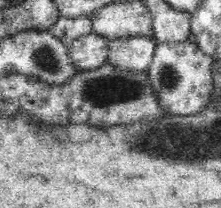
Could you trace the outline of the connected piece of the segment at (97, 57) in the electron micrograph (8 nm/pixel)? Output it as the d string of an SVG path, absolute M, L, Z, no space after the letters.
M94 32L70 42L68 47L76 66L92 70L109 63L110 40L110 37Z

